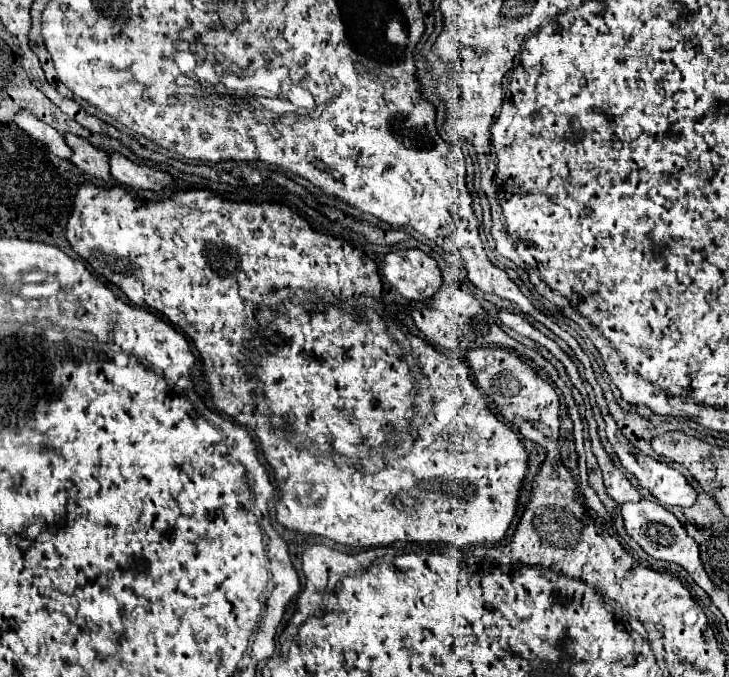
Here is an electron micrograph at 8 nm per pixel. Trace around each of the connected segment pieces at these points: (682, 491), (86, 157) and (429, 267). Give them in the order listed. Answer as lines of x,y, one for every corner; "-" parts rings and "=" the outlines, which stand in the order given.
605,414
603,418
605,418
605,424
607,424
609,442
613,444
613,450
615,450
615,454
619,456
621,466
623,466
625,470
629,470
633,476
637,476
637,480
639,480
639,484
641,484
643,488
647,488
663,506
693,506
693,504
695,504
697,492
695,492
695,488
687,482
687,478
685,478
679,470
675,470
675,468
671,468
669,464
659,462
659,460
655,460
655,458
651,458
651,456
645,456
645,454
635,456
635,448
633,448
631,442
621,434
621,430
617,428
613,416
=
65,134
63,136
67,140
67,146
73,150
71,154
71,162
87,172
89,176
93,178
99,178
99,180
109,180
111,174
109,174
109,160
107,160
107,154
99,148
95,148
87,138
81,138
81,136
75,136
75,134
=
393,250
385,256
385,280
409,300
431,298
441,286
437,262
423,250

